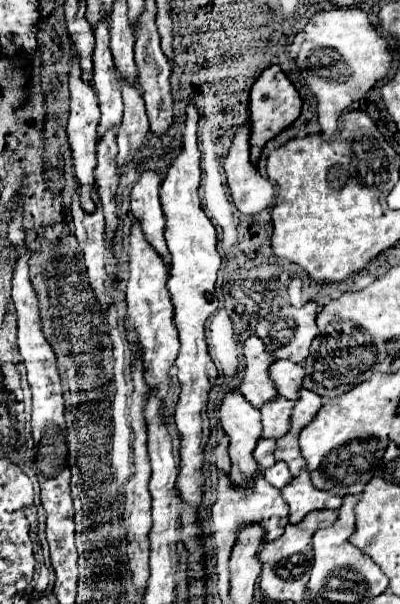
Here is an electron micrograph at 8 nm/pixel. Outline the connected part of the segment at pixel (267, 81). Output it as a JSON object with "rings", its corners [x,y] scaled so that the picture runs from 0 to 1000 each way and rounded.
{"rings":[[[678,108],[653,121],[653,127],[638,134],[638,141],[628,147],[628,171],[623,171],[633,270],[643,270],[663,237],[678,233],[688,224],[698,224],[708,214],[718,214],[753,190],[753,174],[758,174],[758,164],[753,164],[748,151],[733,144],[733,137],[718,131],[718,124],[703,118],[698,108]]]}

